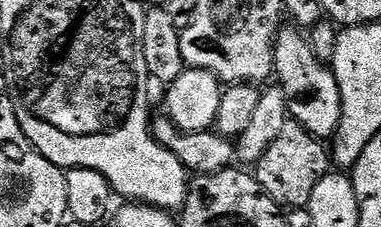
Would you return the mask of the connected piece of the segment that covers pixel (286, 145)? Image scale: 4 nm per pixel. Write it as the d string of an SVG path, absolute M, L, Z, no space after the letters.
M290 119L284 130L280 130L276 142L268 146L264 158L258 160L256 179L258 185L283 209L305 208L312 198L312 190L316 190L316 182L320 182L331 168L332 156L327 145Z

